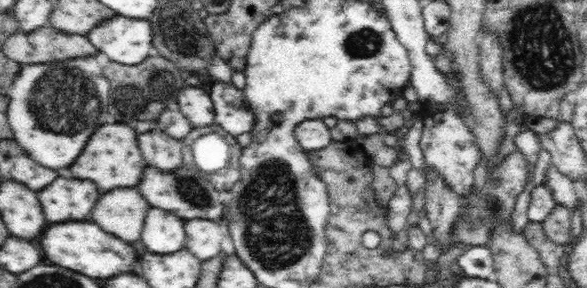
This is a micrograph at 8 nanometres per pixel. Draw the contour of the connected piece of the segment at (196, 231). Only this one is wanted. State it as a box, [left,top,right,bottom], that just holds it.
[185,220,225,260]

